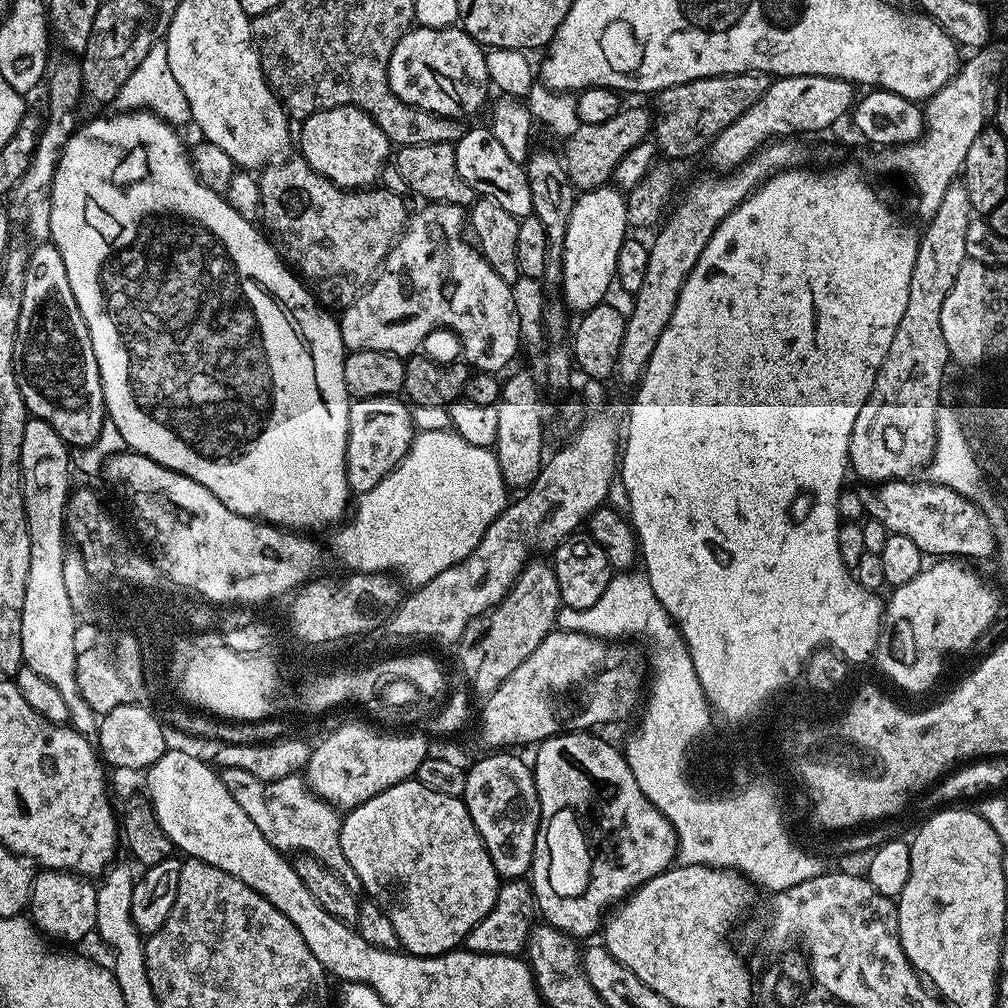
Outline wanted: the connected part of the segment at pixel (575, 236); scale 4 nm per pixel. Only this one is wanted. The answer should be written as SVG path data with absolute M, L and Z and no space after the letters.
M591 188L588 192L577 195L574 210L570 210L570 222L566 225L562 274L558 285L563 303L573 313L583 314L594 306L605 303L607 296L604 295L614 288L618 250L622 250L622 242L629 232L628 201L619 188Z

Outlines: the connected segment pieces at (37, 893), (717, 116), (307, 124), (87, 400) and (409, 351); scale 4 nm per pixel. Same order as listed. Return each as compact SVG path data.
M53 868L37 871L32 877L32 889L27 911L30 919L45 937L56 940L84 940L96 932L98 914L97 885L91 879L74 872L59 872Z
M735 72L725 76L702 78L689 84L679 84L673 88L663 88L654 96L654 100L656 100L654 143L657 149L663 155L665 152L669 156L669 158L667 157L669 161L684 160L687 156L698 155L699 152L701 155L715 136L722 134L722 130L726 130L726 126L730 126L730 122L734 122L734 118L742 118L742 114L746 114L746 110L750 110L750 106L754 106L754 102L758 102L758 98L762 98L762 94L766 94L769 83L770 77L767 72Z
M334 106L303 117L301 124L299 155L322 178L349 190L370 188L379 181L390 160L390 141L370 114L354 106Z
M40 242L28 253L26 266L26 287L22 289L22 311L18 313L18 342L14 342L14 370L18 374L18 386L22 386L22 398L26 402L29 413L37 420L44 420L64 439L64 443L73 449L85 449L100 438L100 432L106 425L104 410L104 391L102 378L98 370L98 362L94 358L94 346L90 342L90 330L86 330L86 318L82 318L82 310L78 310L78 302L74 302L74 290L70 290L70 278L66 278L66 265L62 263L62 254L58 254L55 244Z
M431 202L425 203L423 207L424 209L421 212L413 211L409 215L404 231L400 234L400 239L392 245L392 249L388 252L388 257L384 259L384 265L376 273L376 279L361 292L360 297L350 307L343 309L342 315L339 317L340 333L342 334L344 347L348 352L382 350L401 358L407 358L421 351L423 339L431 331L438 330L439 328L448 328L461 340L463 359L466 361L469 356L476 356L476 344L480 344L480 340L476 340L476 328L480 328L480 324L484 324L484 276L480 276L480 280L476 280L476 272L468 272L468 264L476 264L476 256L472 256L476 248L469 241L468 244L464 241L466 228L465 209L459 204L433 204Z

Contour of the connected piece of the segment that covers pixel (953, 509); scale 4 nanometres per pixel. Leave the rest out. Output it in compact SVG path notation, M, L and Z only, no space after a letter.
M911 479L888 480L884 484L861 487L859 494L865 513L882 522L889 533L910 538L910 542L914 542L914 546L928 558L967 558L972 561L988 560L997 555L996 533L977 501L966 499L950 490L950 486L912 483L916 482Z

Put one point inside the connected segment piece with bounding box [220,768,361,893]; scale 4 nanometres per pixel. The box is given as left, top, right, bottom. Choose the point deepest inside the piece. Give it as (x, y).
(295, 821)

